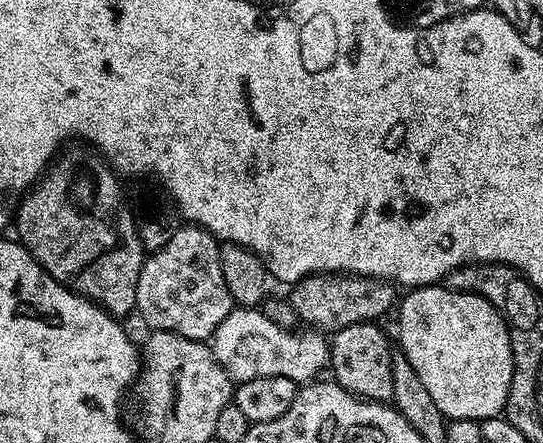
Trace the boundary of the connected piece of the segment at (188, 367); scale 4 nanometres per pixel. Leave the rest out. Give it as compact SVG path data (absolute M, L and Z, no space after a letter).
M156 330L148 333L149 341L143 344L140 372L147 372L147 358L153 362L159 362L155 366L155 372L171 372L171 366L181 366L183 372L179 376L179 404L177 412L213 412L213 421L219 422L219 413L234 399L235 384L229 379L229 375L219 366L219 362L213 356L212 347L206 341L192 340L186 336L180 336L174 332L159 332Z

